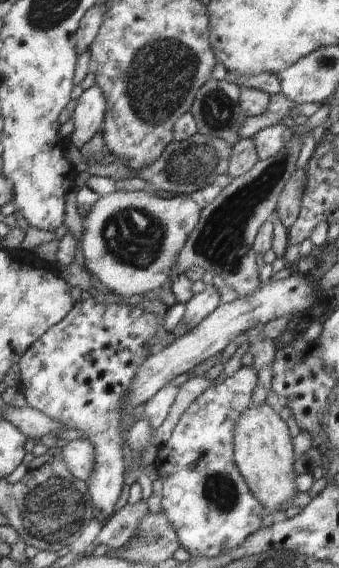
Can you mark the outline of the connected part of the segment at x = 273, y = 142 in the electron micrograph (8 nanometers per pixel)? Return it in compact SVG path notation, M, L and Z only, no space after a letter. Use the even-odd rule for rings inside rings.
M284 124L261 129L252 139L260 160L274 157L292 143L293 132Z

